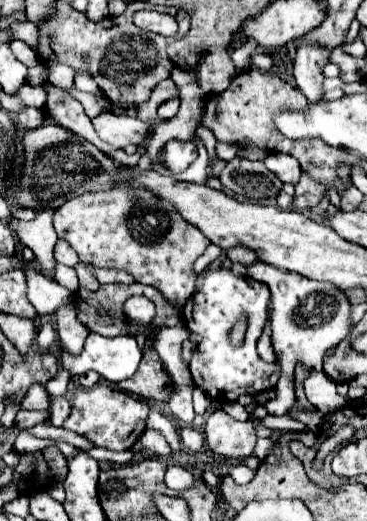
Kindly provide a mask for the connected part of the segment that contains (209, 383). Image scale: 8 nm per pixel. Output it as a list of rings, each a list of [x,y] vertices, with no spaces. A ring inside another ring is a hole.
[[[216,269],[216,271],[210,271],[208,275],[204,275],[200,291],[196,291],[192,295],[192,301],[186,303],[186,307],[182,311],[184,325],[192,333],[202,333],[202,341],[196,345],[196,353],[192,355],[192,361],[190,361],[190,371],[194,377],[194,385],[198,389],[202,389],[210,399],[214,399],[214,401],[236,401],[240,395],[256,395],[256,393],[270,391],[276,387],[276,383],[280,379],[280,365],[278,363],[266,363],[264,359],[260,359],[260,355],[256,351],[256,341],[258,341],[258,337],[264,329],[264,321],[266,321],[266,307],[268,307],[266,285],[248,276],[237,277],[228,269],[226,271]],[[242,315],[248,317],[248,329],[246,329],[242,345],[234,347],[230,343],[230,333],[232,333],[234,323]]]

